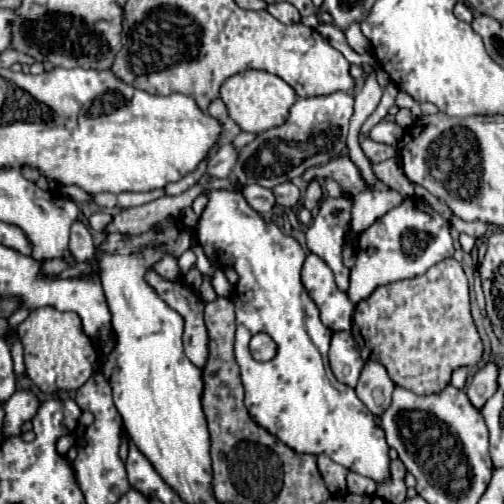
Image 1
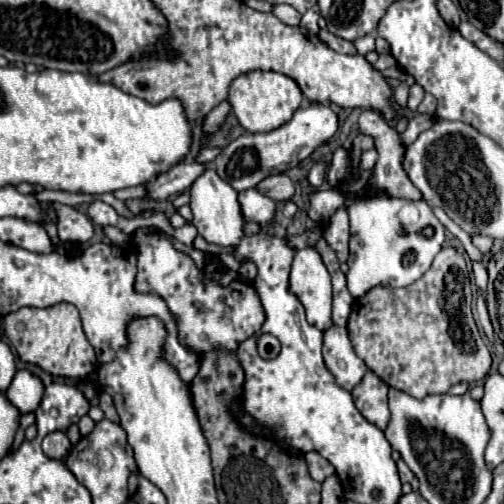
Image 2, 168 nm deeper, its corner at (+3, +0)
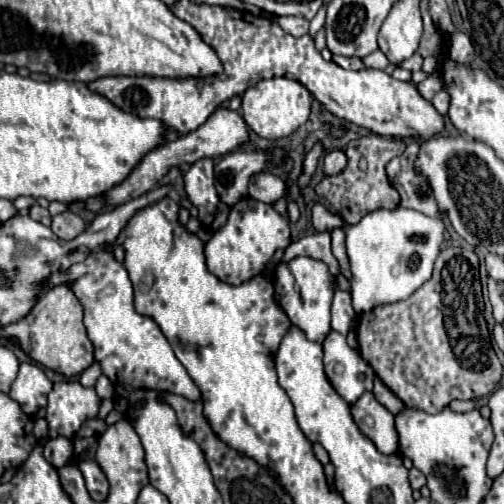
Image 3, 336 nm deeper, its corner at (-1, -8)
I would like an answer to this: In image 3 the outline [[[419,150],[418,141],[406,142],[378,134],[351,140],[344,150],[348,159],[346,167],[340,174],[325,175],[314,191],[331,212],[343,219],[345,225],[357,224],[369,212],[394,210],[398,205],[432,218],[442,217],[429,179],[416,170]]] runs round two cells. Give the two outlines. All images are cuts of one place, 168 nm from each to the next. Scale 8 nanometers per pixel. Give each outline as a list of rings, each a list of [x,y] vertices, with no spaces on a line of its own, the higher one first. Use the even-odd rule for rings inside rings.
[[[371,134],[349,142],[344,152],[347,155],[347,165],[333,176],[326,176],[315,186],[315,193],[321,202],[328,205],[329,210],[340,216],[345,225],[357,224],[369,212],[375,210],[394,210],[400,205],[400,196],[395,187],[389,183],[386,174],[386,164],[392,158],[403,154],[407,142],[399,138]]]
[[[408,141],[403,154],[386,164],[386,174],[400,196],[400,206],[439,218],[443,213],[438,208],[429,179],[416,170],[419,150],[420,142]]]

